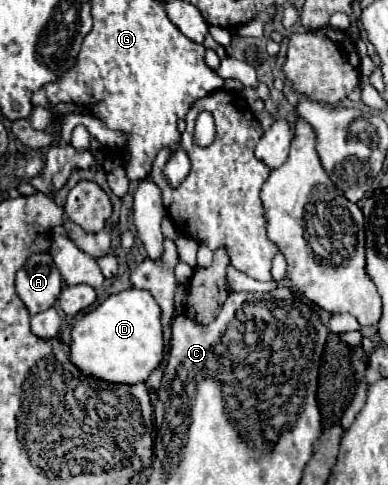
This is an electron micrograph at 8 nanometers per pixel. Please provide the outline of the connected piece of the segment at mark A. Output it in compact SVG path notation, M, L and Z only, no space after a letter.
M32 254L16 274L16 292L30 314L38 314L54 306L62 290L62 278L50 254Z

